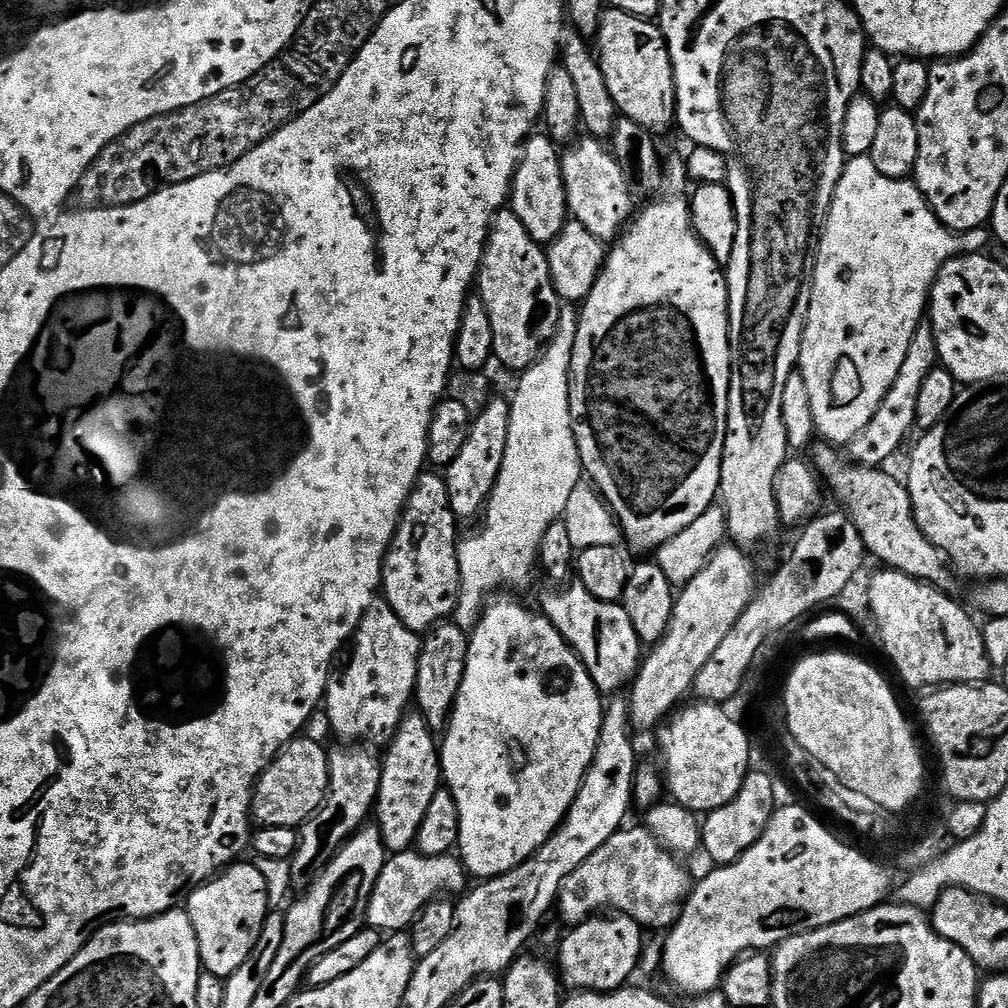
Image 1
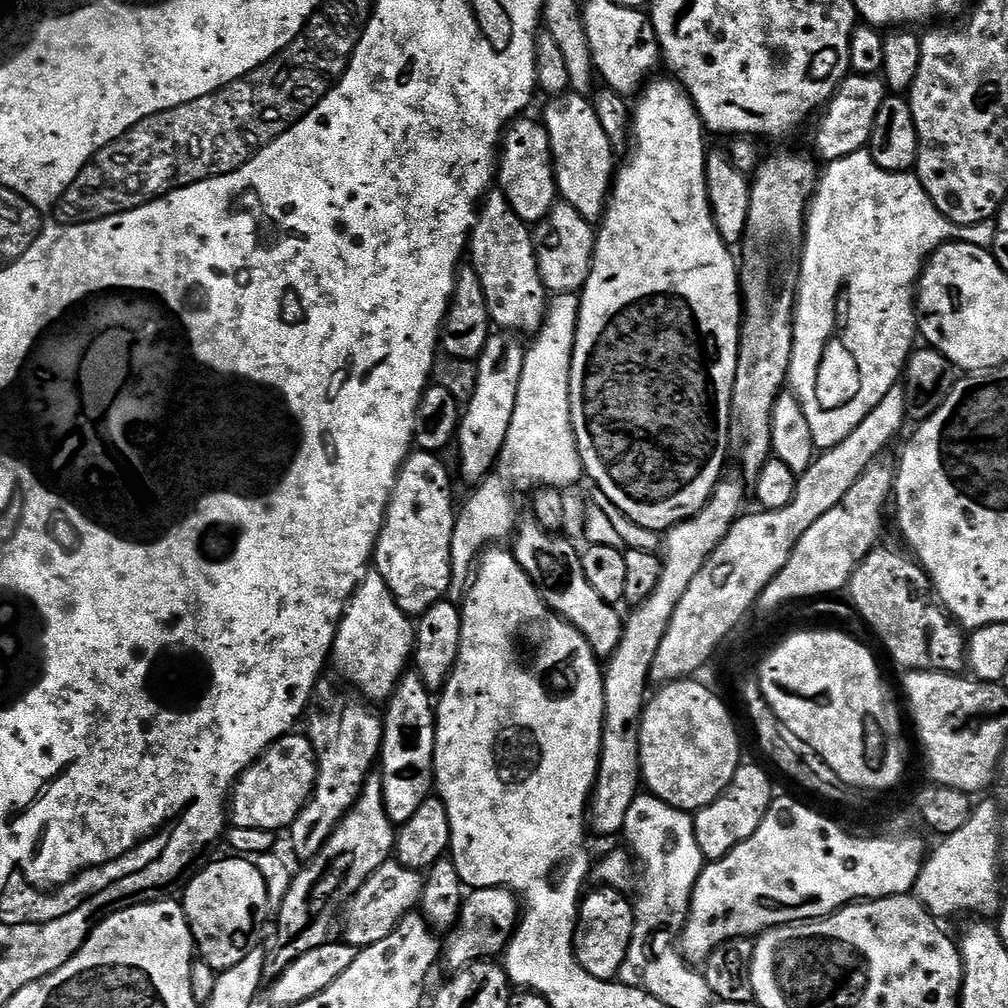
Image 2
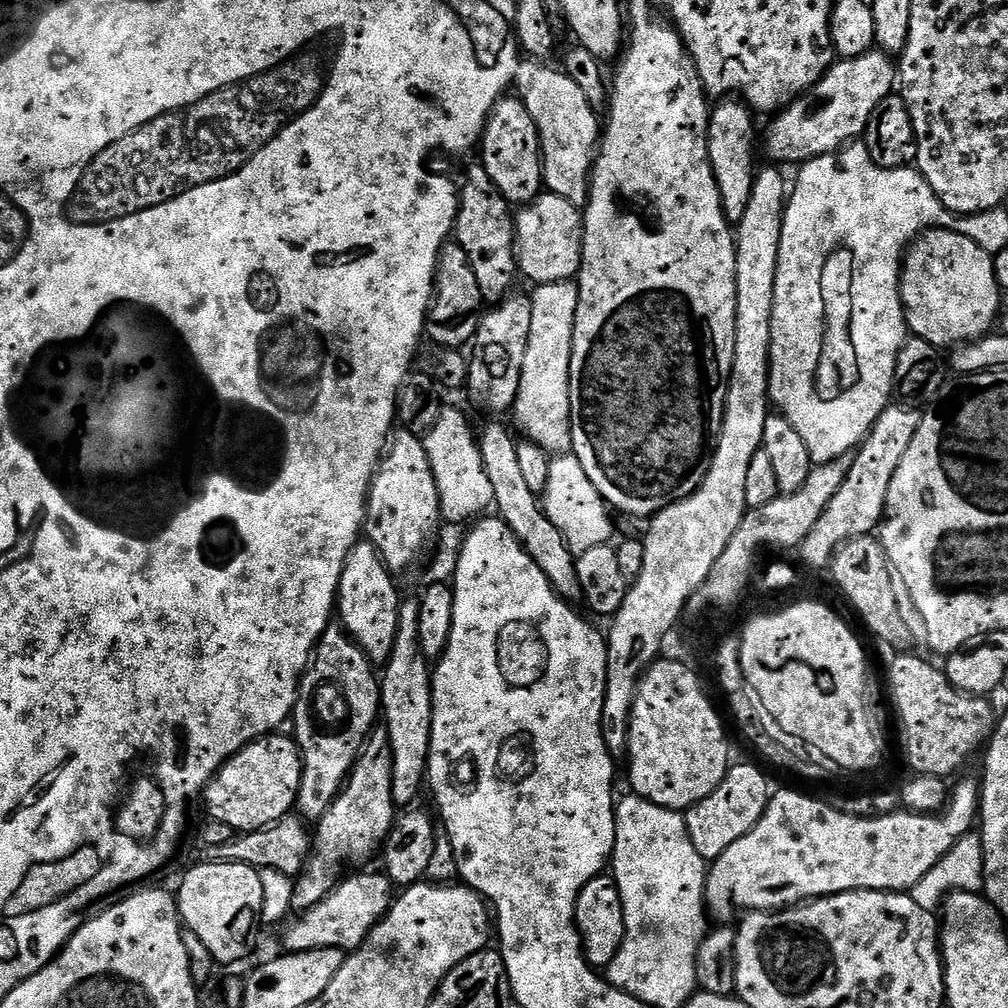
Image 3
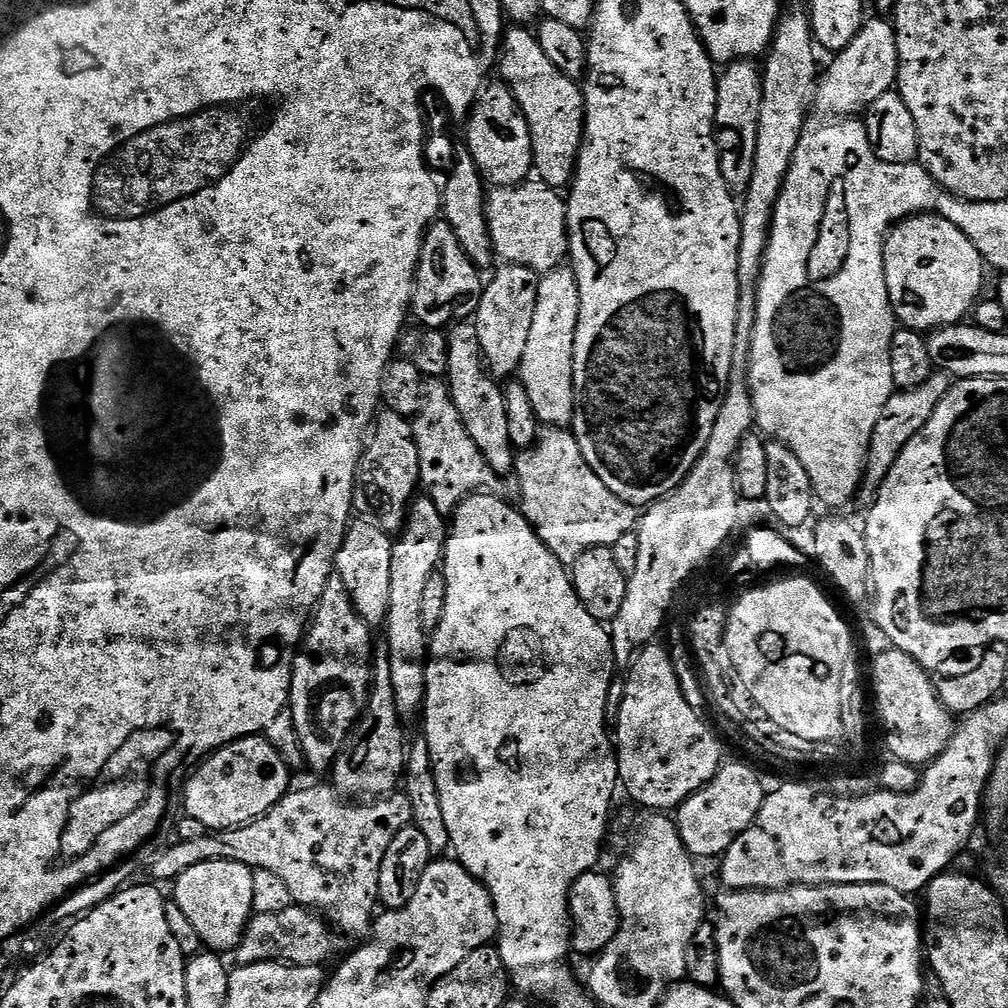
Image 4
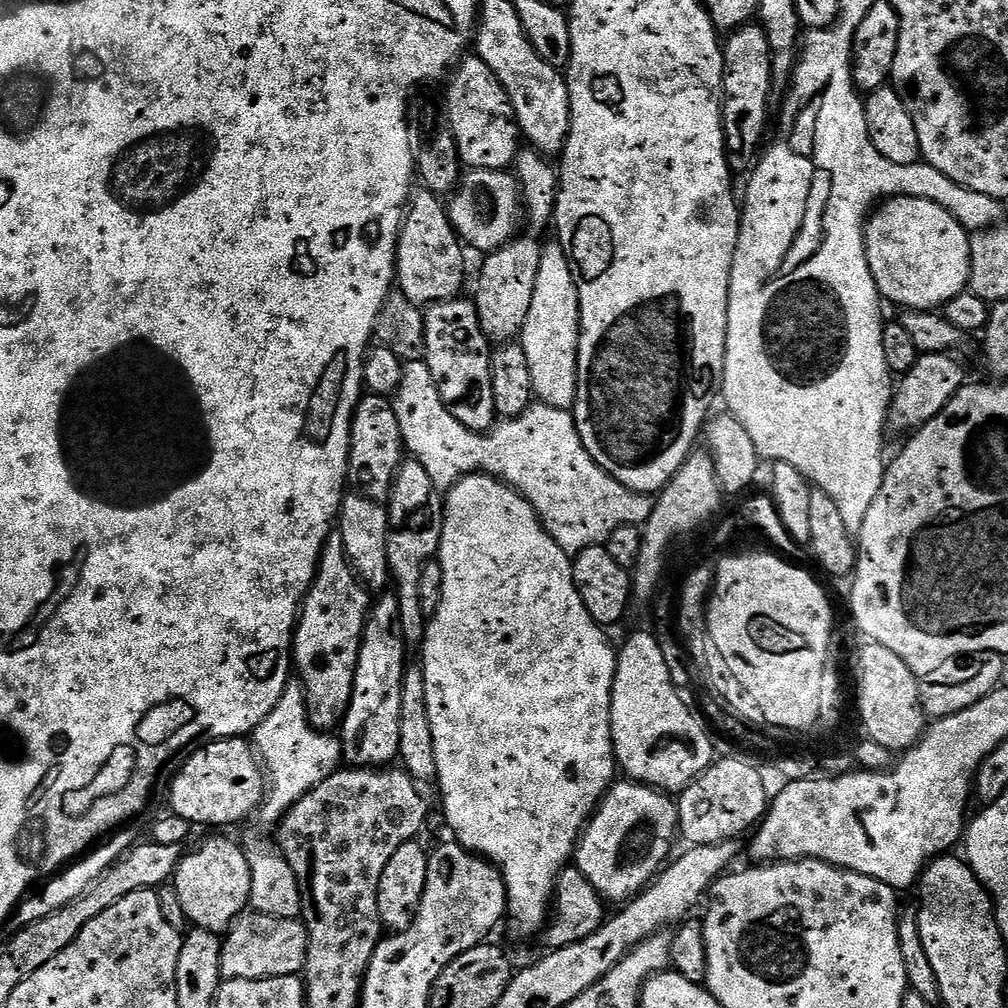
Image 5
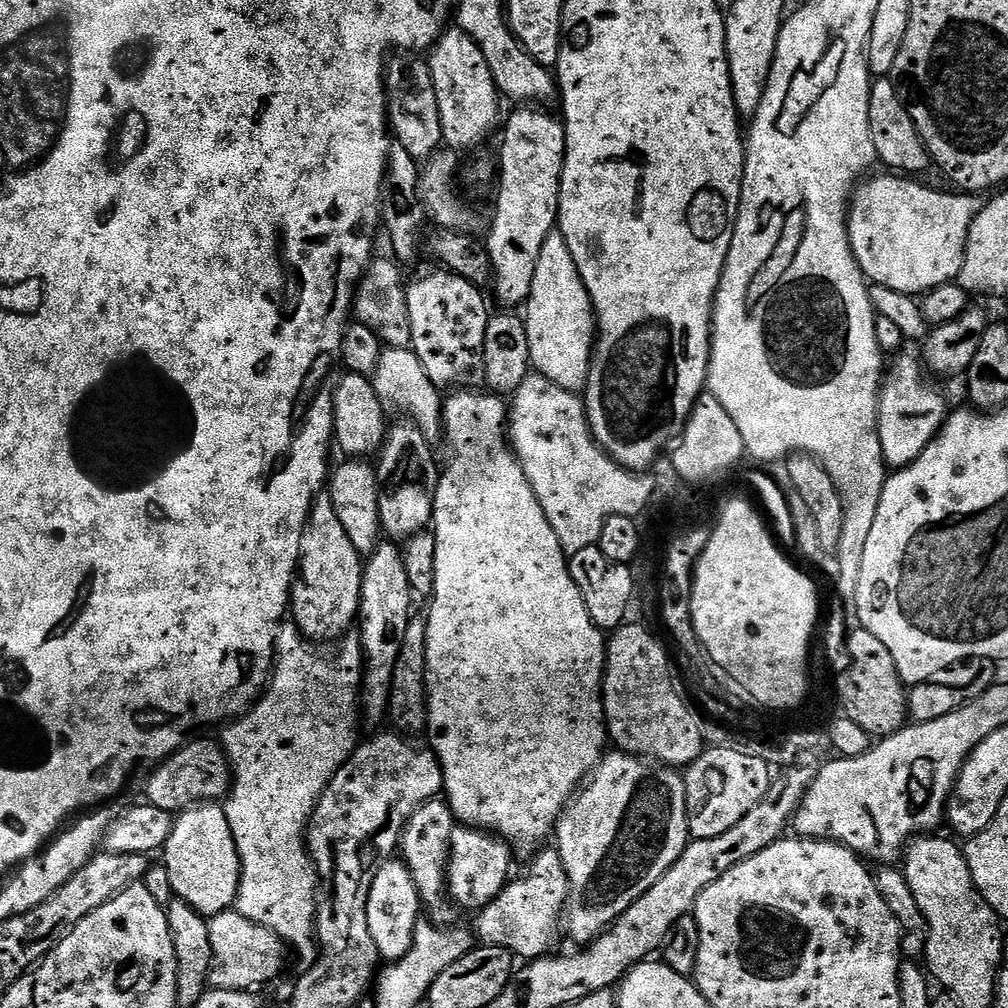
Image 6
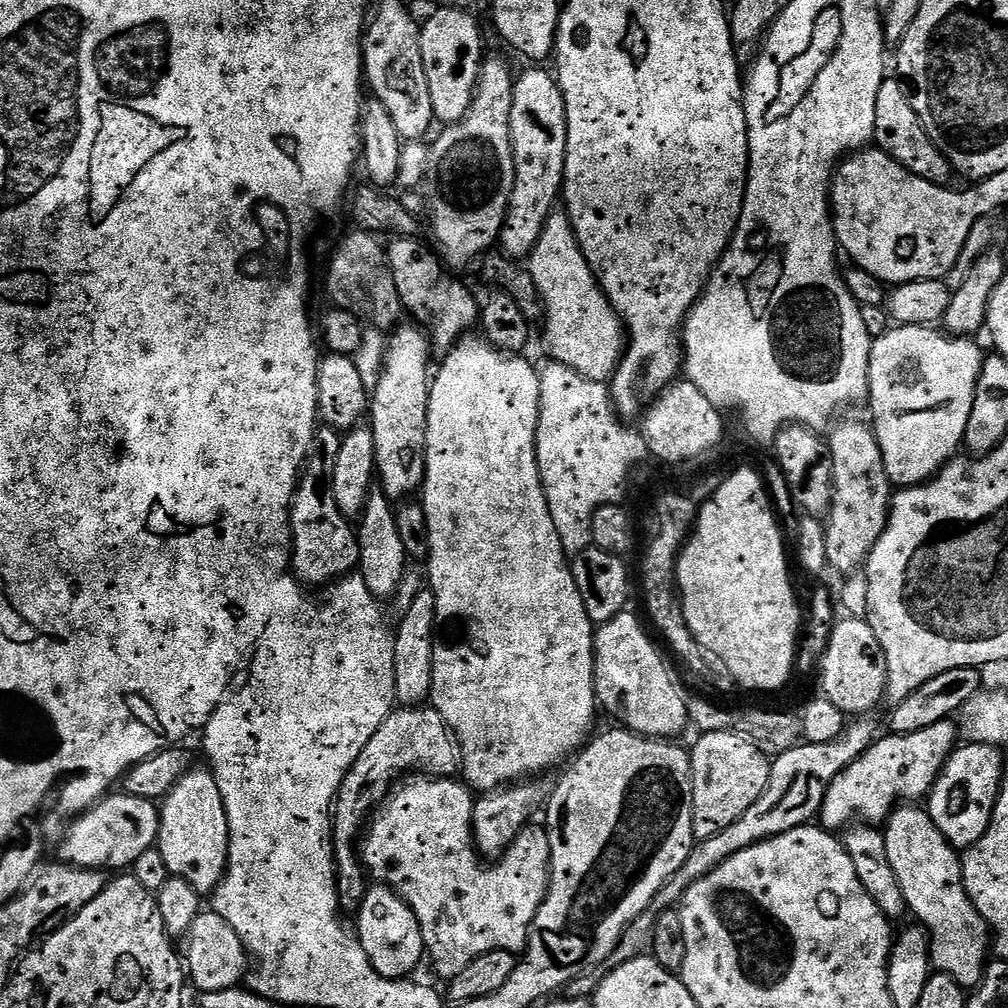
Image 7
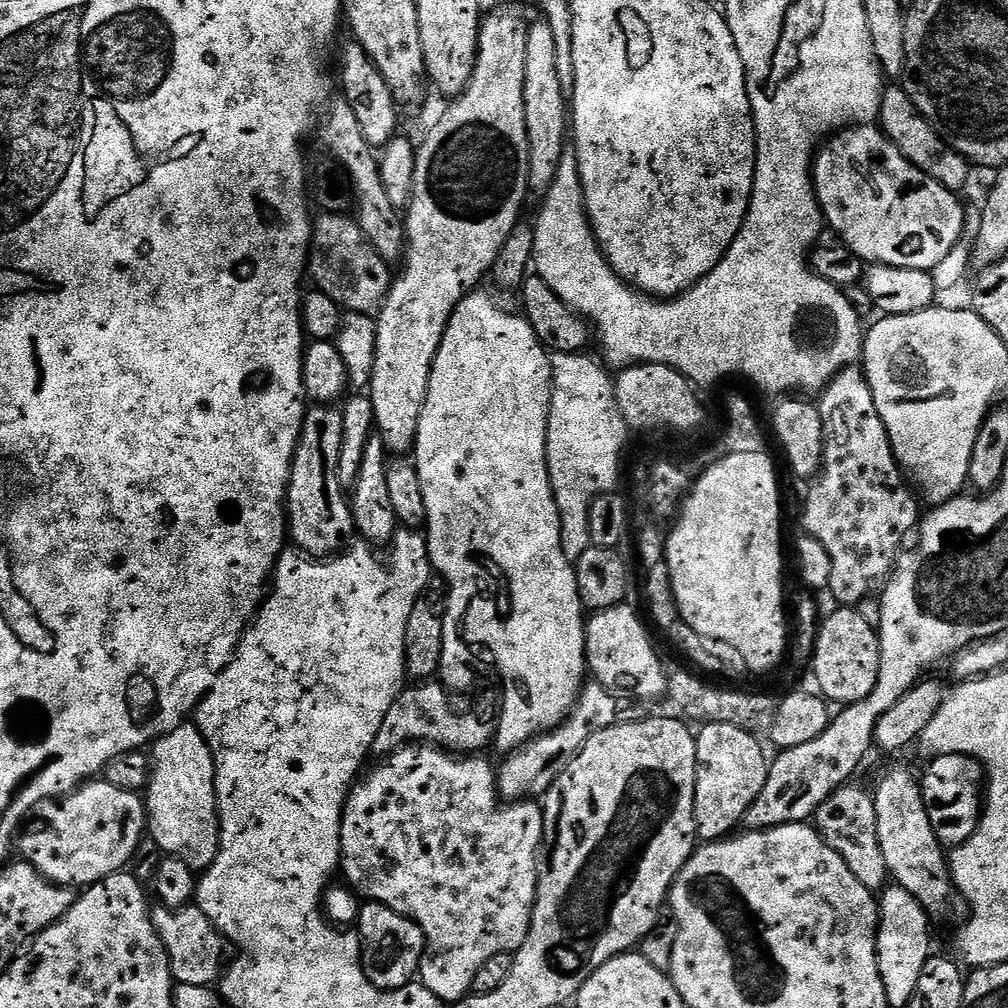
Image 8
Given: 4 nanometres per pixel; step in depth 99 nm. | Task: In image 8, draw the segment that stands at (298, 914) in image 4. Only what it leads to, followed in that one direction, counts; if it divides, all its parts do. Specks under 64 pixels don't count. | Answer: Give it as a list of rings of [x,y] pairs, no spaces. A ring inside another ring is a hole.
[[[156,906],[151,909],[151,913],[156,932],[164,944],[172,967],[173,981],[186,986],[215,985],[222,976],[226,941],[210,922],[210,918],[206,918],[206,914],[202,914],[202,910],[195,906],[185,906],[175,910]]]

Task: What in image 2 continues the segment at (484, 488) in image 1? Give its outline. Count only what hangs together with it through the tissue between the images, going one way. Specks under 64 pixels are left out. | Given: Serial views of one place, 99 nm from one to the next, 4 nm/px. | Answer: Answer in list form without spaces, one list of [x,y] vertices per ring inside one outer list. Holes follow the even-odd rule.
[[[512,334],[489,336],[479,360],[475,361],[474,394],[466,401],[466,411],[461,415],[460,431],[455,438],[455,443],[460,444],[460,470],[468,480],[480,482],[493,475],[504,448],[510,418],[514,418],[514,406],[518,402],[518,382],[522,378],[526,351],[525,345],[516,340],[519,339]]]

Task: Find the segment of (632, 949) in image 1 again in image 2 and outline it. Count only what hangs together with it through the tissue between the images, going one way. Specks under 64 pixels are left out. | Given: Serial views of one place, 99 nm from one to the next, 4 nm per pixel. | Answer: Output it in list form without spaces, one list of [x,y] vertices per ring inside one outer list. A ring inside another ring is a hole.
[[[600,886],[597,889],[597,892],[589,891],[580,901],[580,915],[576,917],[576,957],[586,974],[612,982],[619,977],[622,964],[626,962],[630,938],[634,934],[636,914],[633,901],[627,900],[619,887]]]

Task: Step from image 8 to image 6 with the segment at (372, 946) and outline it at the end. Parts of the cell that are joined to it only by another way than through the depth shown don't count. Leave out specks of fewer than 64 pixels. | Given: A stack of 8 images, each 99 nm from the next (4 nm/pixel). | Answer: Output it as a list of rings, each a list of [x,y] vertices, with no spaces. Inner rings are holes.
[[[393,858],[385,859],[383,863],[377,867],[374,878],[372,879],[372,889],[368,895],[368,901],[366,902],[366,922],[370,926],[370,934],[374,938],[374,946],[378,946],[381,961],[384,962],[401,960],[410,950],[410,946],[414,942],[416,925],[421,919],[420,908],[422,909],[420,891],[416,889],[412,871],[408,869],[403,859],[392,859]]]

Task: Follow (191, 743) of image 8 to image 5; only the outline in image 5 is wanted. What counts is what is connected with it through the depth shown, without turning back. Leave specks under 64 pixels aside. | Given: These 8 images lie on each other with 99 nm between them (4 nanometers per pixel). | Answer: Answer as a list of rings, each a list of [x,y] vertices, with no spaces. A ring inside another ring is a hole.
[[[224,834],[212,835],[216,836],[202,841],[189,856],[181,855],[174,885],[186,920],[195,927],[220,934],[244,915],[252,899],[252,883],[247,851],[227,840]]]

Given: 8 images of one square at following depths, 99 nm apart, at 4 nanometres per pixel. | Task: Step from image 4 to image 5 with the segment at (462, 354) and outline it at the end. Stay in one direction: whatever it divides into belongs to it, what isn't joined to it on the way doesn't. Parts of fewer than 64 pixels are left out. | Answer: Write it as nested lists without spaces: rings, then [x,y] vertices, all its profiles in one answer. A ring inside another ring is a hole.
[[[457,298],[443,300],[437,304],[427,305],[424,315],[425,340],[422,361],[429,367],[430,375],[438,388],[438,394],[446,409],[470,431],[485,433],[497,423],[498,417],[494,406],[494,386],[490,382],[490,362],[493,345],[488,335],[482,330],[482,322],[478,318],[478,310],[471,299]]]

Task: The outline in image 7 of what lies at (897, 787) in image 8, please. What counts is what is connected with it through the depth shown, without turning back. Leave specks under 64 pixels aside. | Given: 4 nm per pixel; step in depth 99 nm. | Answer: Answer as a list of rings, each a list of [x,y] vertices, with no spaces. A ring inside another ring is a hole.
[[[920,806],[897,807],[883,825],[882,833],[886,857],[905,895],[907,911],[921,920],[919,923],[928,937],[933,969],[954,978],[961,988],[975,990],[990,960],[990,929],[964,889],[961,853]]]

